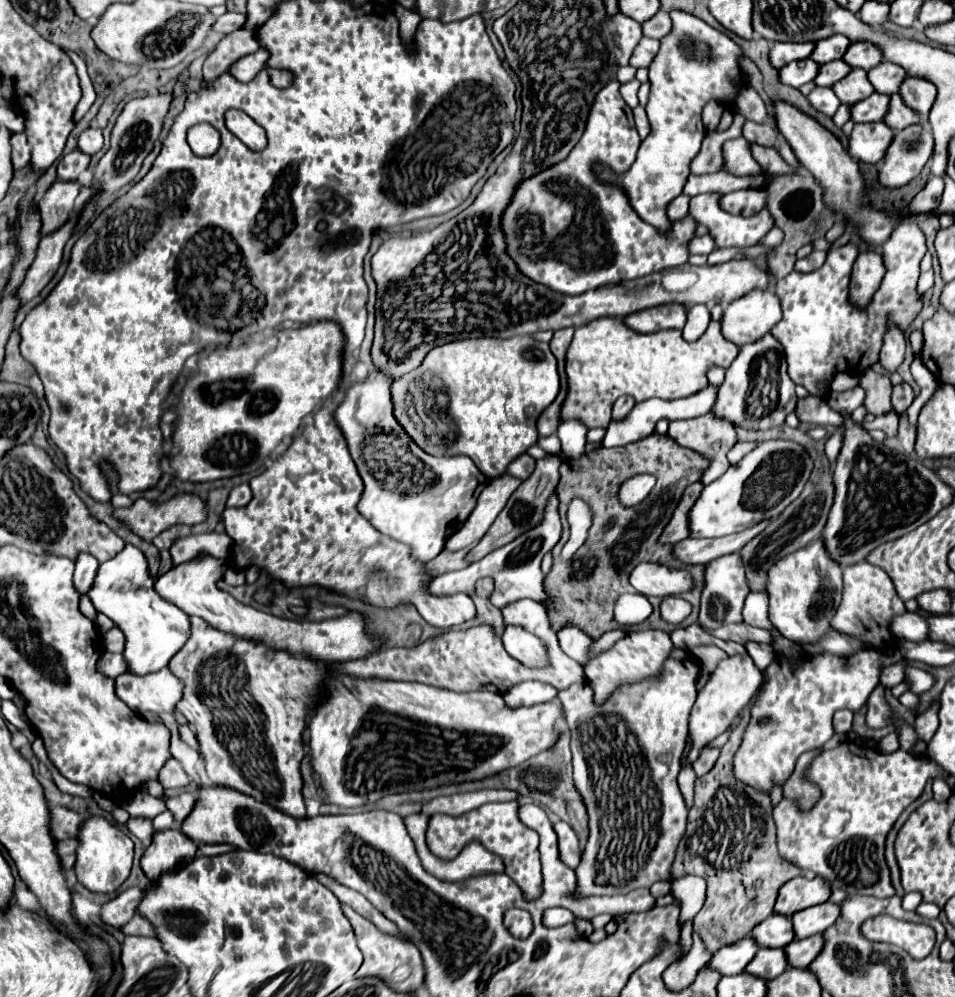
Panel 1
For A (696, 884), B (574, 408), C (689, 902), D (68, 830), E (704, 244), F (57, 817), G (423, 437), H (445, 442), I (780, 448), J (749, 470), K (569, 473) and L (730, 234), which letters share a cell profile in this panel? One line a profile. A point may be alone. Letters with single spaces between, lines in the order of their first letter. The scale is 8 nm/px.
A C
B
D F
E
G H
I J
K
L

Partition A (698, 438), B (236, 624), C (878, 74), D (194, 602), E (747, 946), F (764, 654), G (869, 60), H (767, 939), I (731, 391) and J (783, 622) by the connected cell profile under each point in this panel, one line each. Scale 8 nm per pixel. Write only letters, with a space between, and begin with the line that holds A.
A
B D
C
E
F
G
H
I
J

